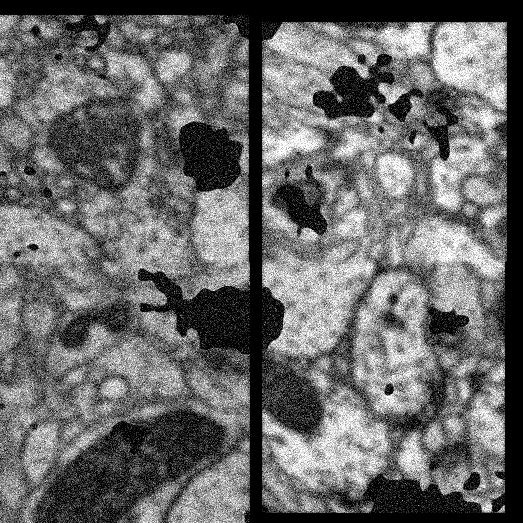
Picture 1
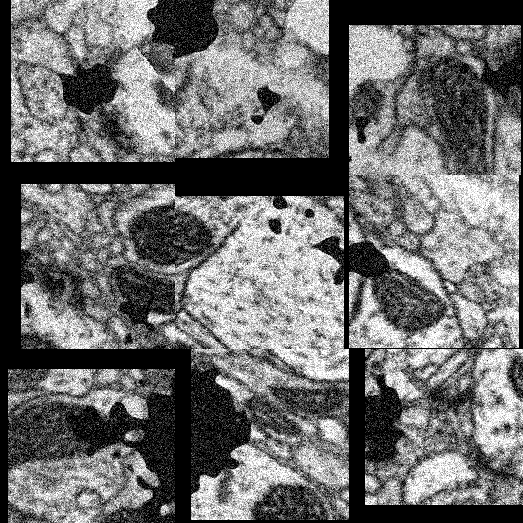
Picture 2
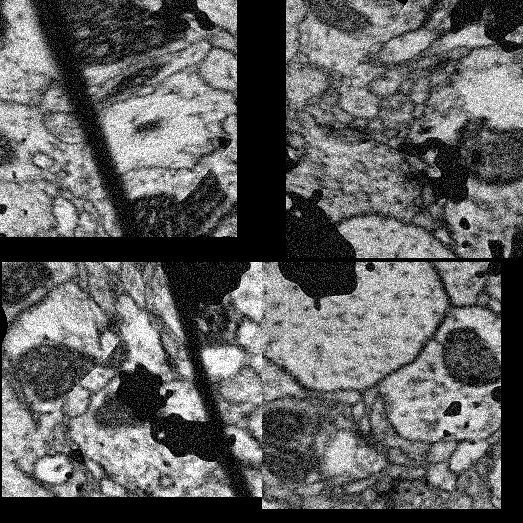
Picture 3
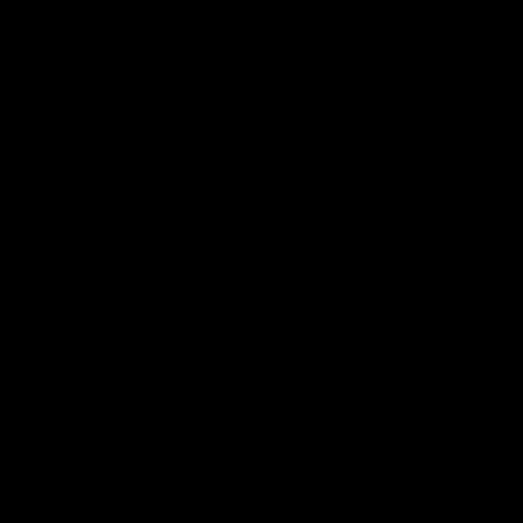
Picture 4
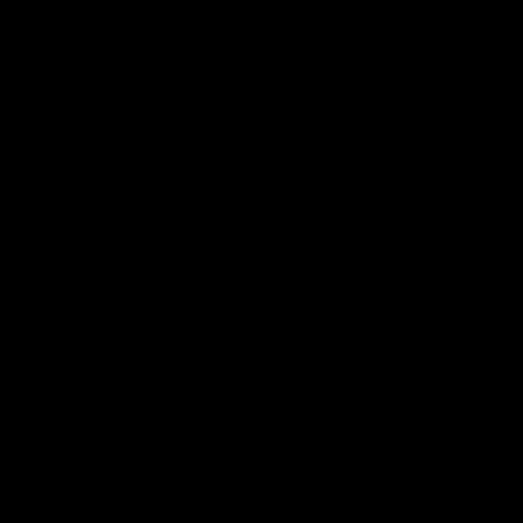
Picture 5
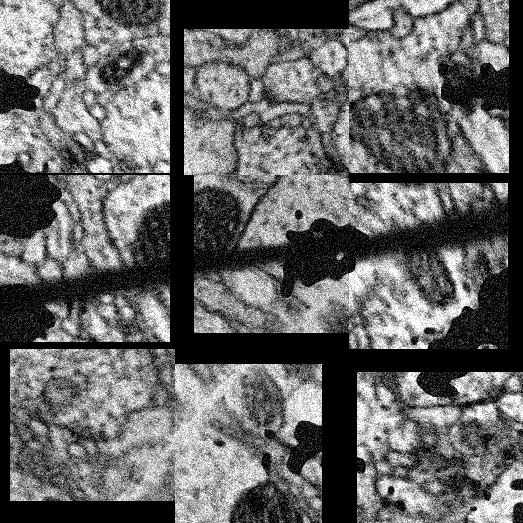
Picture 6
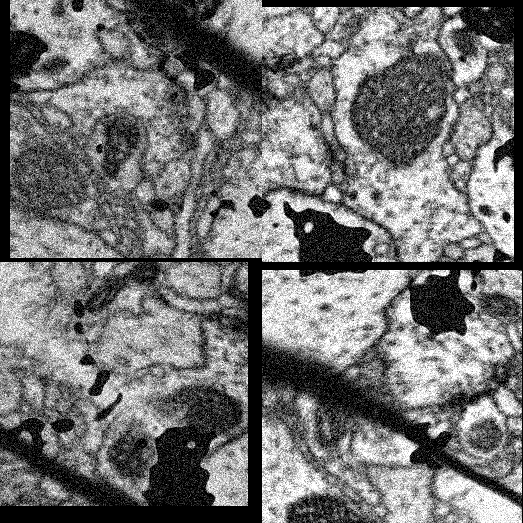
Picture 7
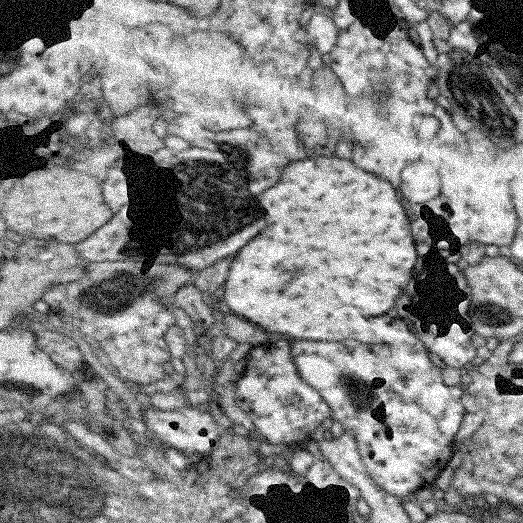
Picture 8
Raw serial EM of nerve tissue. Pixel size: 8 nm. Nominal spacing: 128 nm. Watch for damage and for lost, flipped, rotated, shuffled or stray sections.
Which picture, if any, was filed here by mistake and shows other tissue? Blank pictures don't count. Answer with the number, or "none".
none

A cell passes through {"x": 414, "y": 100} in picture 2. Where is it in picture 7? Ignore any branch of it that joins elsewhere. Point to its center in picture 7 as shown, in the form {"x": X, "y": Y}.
{"x": 471, "y": 133}

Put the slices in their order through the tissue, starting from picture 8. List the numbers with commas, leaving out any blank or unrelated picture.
8, 1, 7, 6, 3, 2

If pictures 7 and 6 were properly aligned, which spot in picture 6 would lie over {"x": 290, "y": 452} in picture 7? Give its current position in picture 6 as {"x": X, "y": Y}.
{"x": 233, "y": 459}

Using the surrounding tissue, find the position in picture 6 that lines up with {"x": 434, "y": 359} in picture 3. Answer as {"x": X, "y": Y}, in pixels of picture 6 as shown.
{"x": 397, "y": 282}

